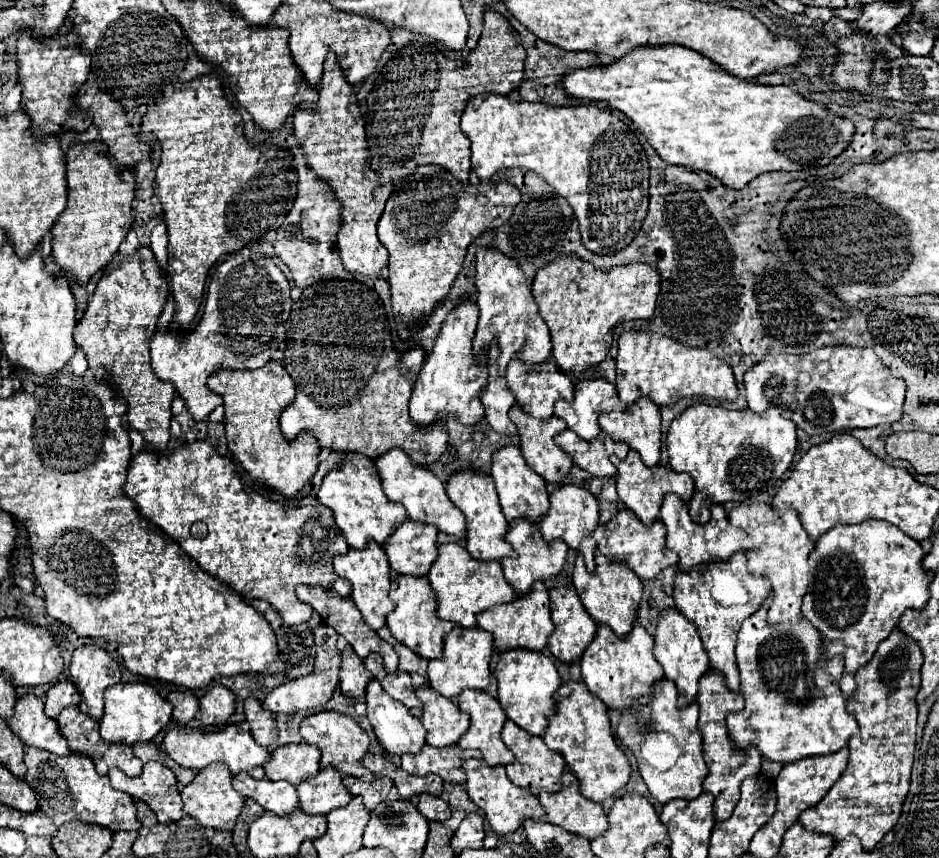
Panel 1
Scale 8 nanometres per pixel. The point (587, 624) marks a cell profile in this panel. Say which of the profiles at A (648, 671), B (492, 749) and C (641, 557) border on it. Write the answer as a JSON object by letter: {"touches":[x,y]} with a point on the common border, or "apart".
{"A":{"touches":[589,643]},"B":"apart","C":"apart"}

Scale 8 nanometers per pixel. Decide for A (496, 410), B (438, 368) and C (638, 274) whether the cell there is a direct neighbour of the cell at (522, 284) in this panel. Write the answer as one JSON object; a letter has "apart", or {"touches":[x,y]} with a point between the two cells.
{"A":{"touches":[498,356]},"B":{"touches":[476,329]},"C":{"touches":[542,318]}}

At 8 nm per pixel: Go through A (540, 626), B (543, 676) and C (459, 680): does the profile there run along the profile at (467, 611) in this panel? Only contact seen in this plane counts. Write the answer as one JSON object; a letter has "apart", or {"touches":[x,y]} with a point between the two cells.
{"A":{"touches":[491,607]},"B":"apart","C":{"touches":[466,627]}}

